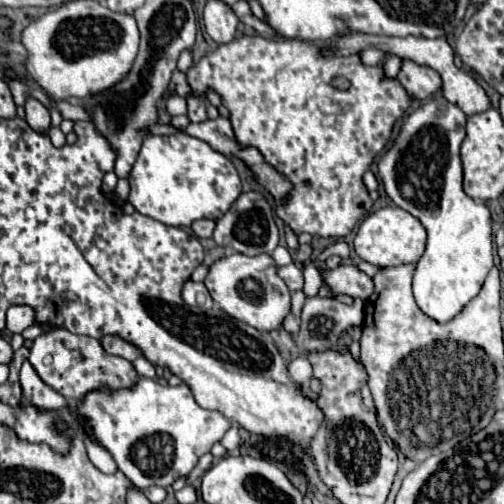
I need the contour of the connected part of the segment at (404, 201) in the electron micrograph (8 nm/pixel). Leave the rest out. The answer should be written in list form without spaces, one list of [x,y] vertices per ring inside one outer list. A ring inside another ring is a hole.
[[[443,96],[429,100],[431,104],[421,104],[411,112],[399,130],[393,146],[377,162],[377,178],[385,186],[387,196],[403,210],[413,214],[423,228],[427,230],[425,252],[417,262],[413,276],[413,294],[419,308],[437,322],[447,322],[457,316],[463,306],[475,298],[493,268],[493,230],[491,230],[491,212],[483,202],[475,202],[463,190],[463,166],[459,158],[459,146],[465,138],[465,112],[447,102]]]

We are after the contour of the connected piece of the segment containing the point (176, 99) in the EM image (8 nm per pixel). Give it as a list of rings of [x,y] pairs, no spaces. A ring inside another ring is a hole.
[[[173,96],[167,100],[167,112],[171,116],[177,116],[177,114],[187,114],[187,98],[183,96]]]

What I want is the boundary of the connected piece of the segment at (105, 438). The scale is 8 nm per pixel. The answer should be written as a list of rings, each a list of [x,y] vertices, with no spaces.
[[[139,378],[133,390],[93,390],[93,394],[87,394],[83,402],[77,402],[77,410],[85,418],[91,436],[113,454],[119,470],[141,490],[149,486],[171,486],[179,476],[187,476],[199,458],[231,428],[231,422],[223,414],[201,408],[187,384],[161,386],[149,378]]]

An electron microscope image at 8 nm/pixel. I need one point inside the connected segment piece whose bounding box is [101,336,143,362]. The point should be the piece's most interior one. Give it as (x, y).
(115, 345)

